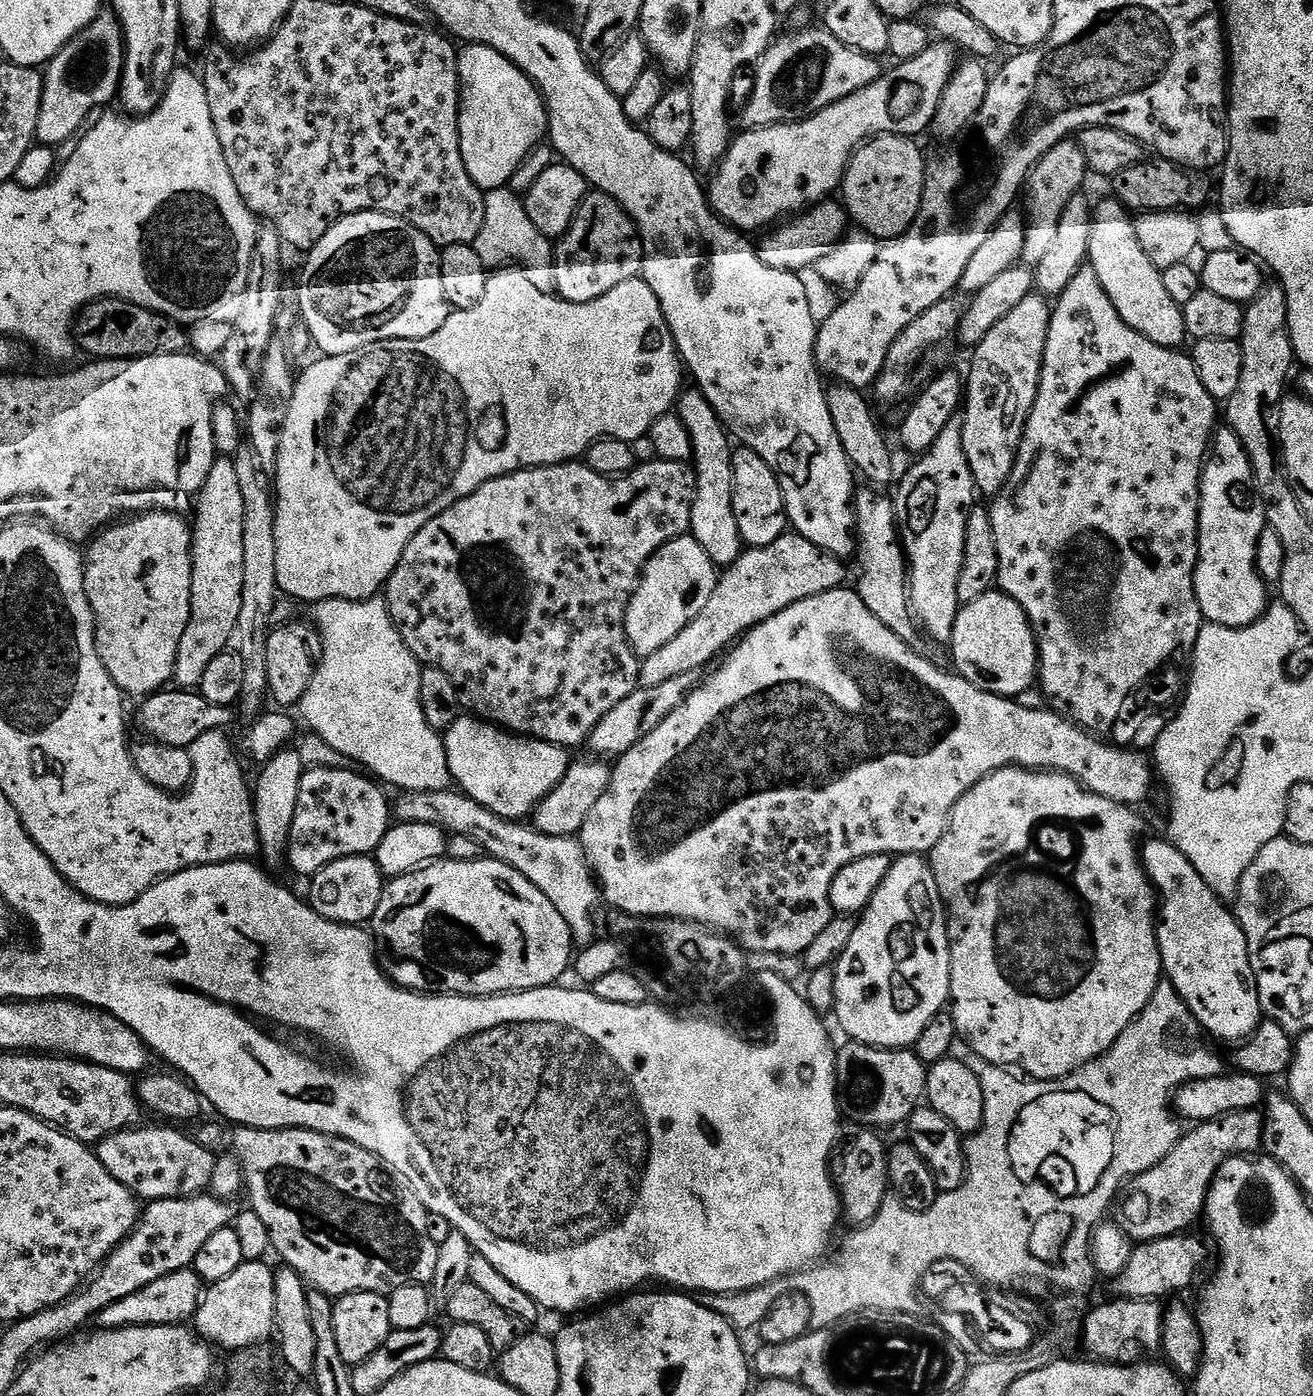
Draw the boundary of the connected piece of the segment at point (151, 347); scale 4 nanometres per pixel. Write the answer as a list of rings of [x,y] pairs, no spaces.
[[[103,296],[80,311],[74,325],[79,351],[89,352],[97,360],[126,360],[157,352],[183,352],[189,347],[188,332],[175,317],[123,300],[121,296]]]

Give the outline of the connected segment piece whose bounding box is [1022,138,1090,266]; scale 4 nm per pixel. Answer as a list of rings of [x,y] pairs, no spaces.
[[[1069,138],[1058,142],[1049,150],[1028,173],[1026,181],[1026,196],[1028,192],[1028,212],[1026,211],[1026,240],[1024,242],[1023,263],[1035,266],[1042,262],[1042,257],[1052,245],[1055,231],[1058,230],[1058,218],[1062,218],[1062,210],[1076,196],[1084,184],[1084,175],[1089,175],[1090,169],[1082,154],[1079,143]]]

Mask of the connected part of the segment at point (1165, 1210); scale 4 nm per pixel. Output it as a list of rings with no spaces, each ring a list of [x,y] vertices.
[[[1256,1110],[1227,1112],[1219,1120],[1206,1120],[1193,1128],[1196,1129],[1189,1136],[1188,1133],[1181,1135],[1174,1150],[1170,1150],[1170,1154],[1166,1154],[1158,1166],[1139,1176],[1140,1188],[1119,1201],[1118,1225],[1132,1242],[1161,1240],[1187,1233],[1191,1229],[1188,1227],[1204,1215],[1208,1187],[1216,1177],[1217,1170],[1234,1156],[1259,1153],[1264,1143],[1264,1118]]]

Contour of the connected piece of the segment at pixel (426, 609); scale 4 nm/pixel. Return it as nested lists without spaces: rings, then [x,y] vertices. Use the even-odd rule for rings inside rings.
[[[653,459],[653,464],[641,463],[623,478],[599,476],[584,462],[551,464],[549,468],[526,468],[486,482],[474,494],[459,500],[454,507],[436,516],[406,546],[402,562],[394,570],[386,585],[388,604],[386,611],[392,627],[406,642],[410,654],[421,665],[437,668],[454,682],[460,703],[481,721],[491,722],[511,730],[517,737],[531,738],[537,742],[554,744],[557,748],[573,750],[587,741],[604,717],[612,712],[640,683],[641,661],[628,644],[624,629],[626,610],[640,585],[640,576],[649,560],[667,545],[668,541],[689,535],[692,526],[692,503],[696,497],[696,474],[688,464],[668,463]]]

